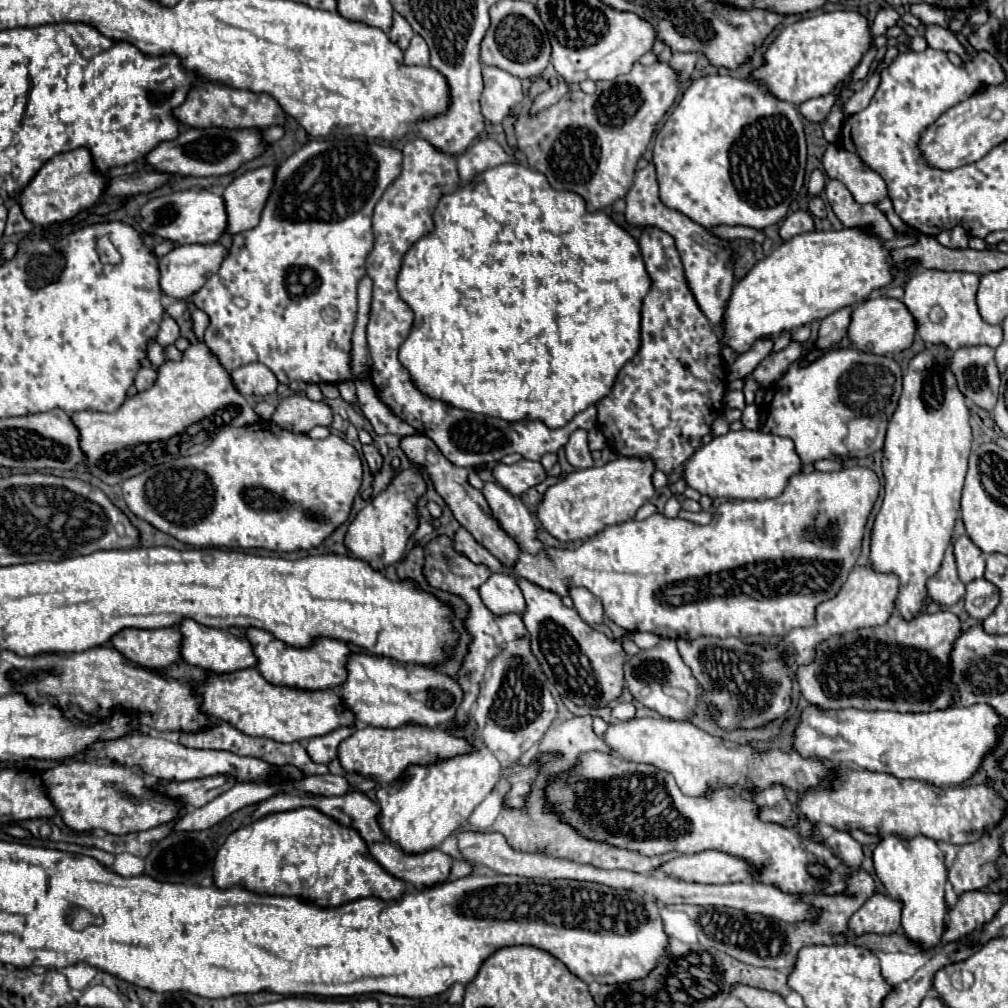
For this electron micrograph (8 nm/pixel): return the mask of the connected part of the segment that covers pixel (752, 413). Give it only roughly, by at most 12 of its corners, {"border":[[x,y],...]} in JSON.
{"border":[[757,404],[743,410],[741,422],[749,430],[759,428]]}

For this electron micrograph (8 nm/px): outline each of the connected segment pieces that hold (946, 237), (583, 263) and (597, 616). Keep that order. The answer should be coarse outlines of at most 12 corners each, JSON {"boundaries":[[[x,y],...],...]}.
{"boundaries":[[[961,226],[937,236],[947,248],[967,248],[969,236]],[[501,164],[403,256],[429,398],[565,426],[651,288],[605,212]],[[581,586],[569,588],[575,610],[587,624],[603,622],[603,606]]]}

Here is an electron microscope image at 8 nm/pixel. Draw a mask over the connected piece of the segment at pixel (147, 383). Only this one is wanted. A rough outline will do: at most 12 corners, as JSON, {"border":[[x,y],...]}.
{"border":[[139,368],[135,388],[139,392],[153,386],[157,372]]}

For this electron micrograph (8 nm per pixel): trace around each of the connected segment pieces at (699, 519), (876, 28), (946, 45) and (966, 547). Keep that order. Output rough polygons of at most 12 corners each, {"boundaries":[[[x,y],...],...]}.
{"boundaries":[[[681,510],[679,518],[695,524],[709,524],[709,512]],[[885,8],[877,14],[873,36],[885,34],[895,26],[901,16],[893,8]],[[929,24],[927,44],[937,50],[955,52],[971,60],[959,38],[941,26]],[[967,534],[953,552],[965,584],[983,578],[987,554]]]}

